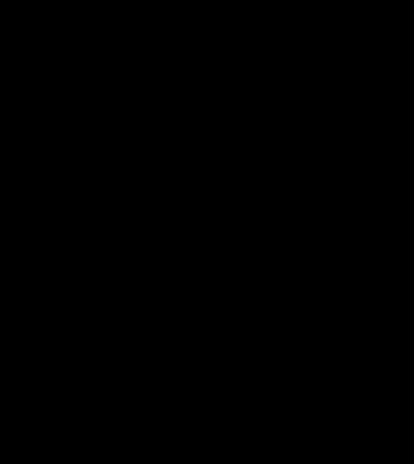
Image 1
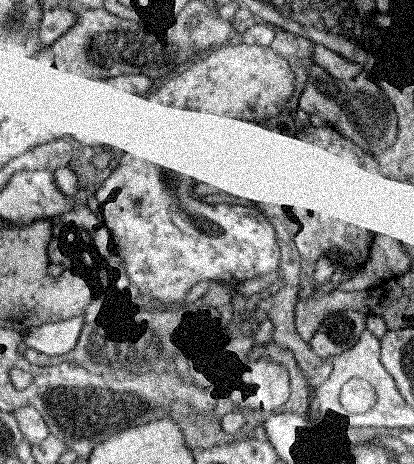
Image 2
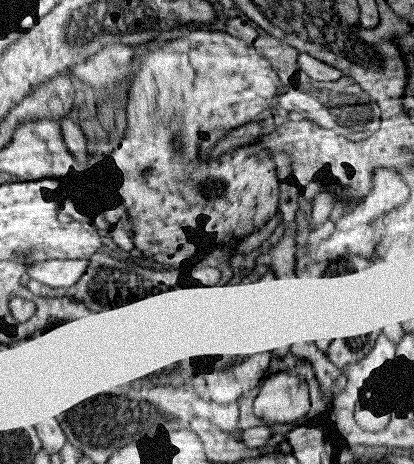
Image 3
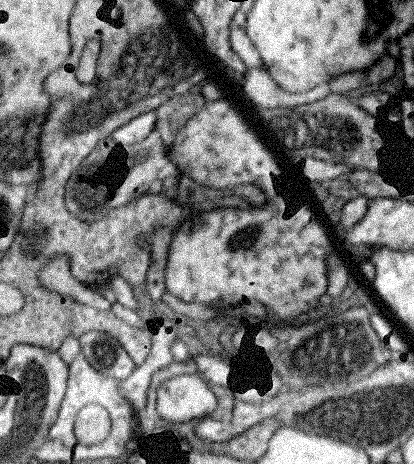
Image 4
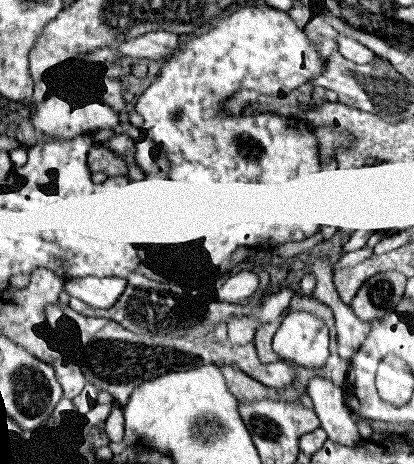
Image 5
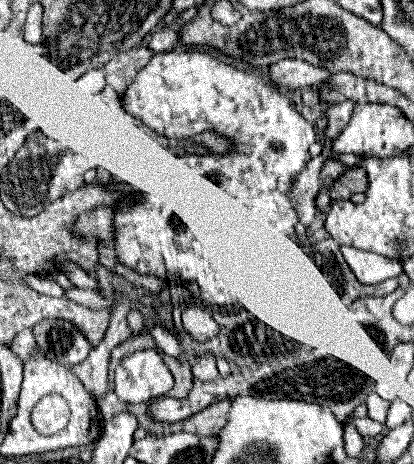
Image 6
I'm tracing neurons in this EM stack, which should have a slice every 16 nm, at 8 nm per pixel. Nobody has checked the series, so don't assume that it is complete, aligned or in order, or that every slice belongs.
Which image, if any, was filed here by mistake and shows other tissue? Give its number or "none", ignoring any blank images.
none

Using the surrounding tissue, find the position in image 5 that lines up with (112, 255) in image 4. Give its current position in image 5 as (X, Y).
(371, 147)

